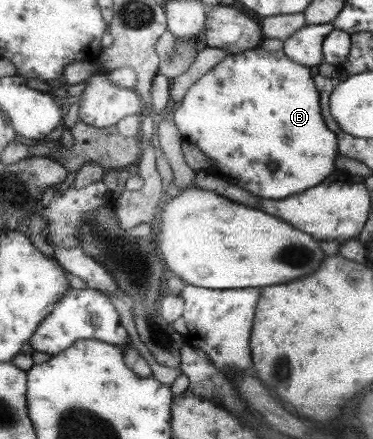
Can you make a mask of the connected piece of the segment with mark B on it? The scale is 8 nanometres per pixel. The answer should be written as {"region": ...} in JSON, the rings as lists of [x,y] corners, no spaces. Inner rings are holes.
{"region":[[[257,47],[252,50],[245,50],[241,53],[235,53],[232,55],[226,55],[224,60],[220,61],[214,68],[210,69],[205,76],[202,76],[197,82],[186,92],[185,98],[179,103],[178,110],[171,115],[174,119],[174,124],[176,124],[180,134],[182,135],[182,140],[188,143],[194,144],[203,152],[204,155],[208,156],[212,160],[212,164],[216,166],[215,174],[219,175],[226,182],[234,184],[234,186],[240,186],[248,192],[254,192],[252,196],[257,196],[259,198],[270,198],[270,200],[278,201],[292,194],[298,194],[306,188],[314,188],[322,183],[322,181],[330,176],[335,170],[337,170],[335,160],[339,154],[338,152],[338,140],[336,133],[332,132],[324,122],[322,118],[322,112],[320,107],[320,97],[318,96],[318,90],[313,82],[315,71],[306,66],[292,61],[292,58],[284,53],[283,50],[278,52],[268,52],[262,47]],[[270,164],[278,164],[278,170],[270,170],[268,166]]]}

